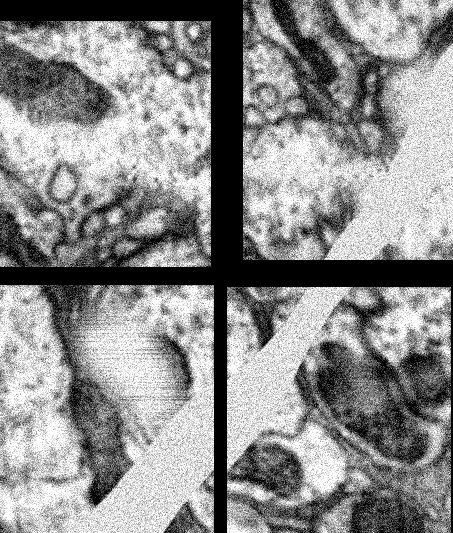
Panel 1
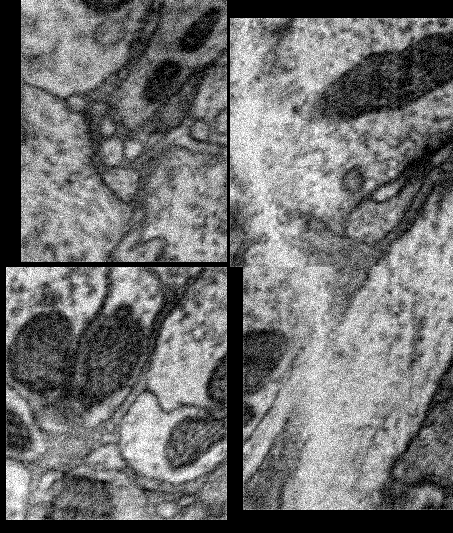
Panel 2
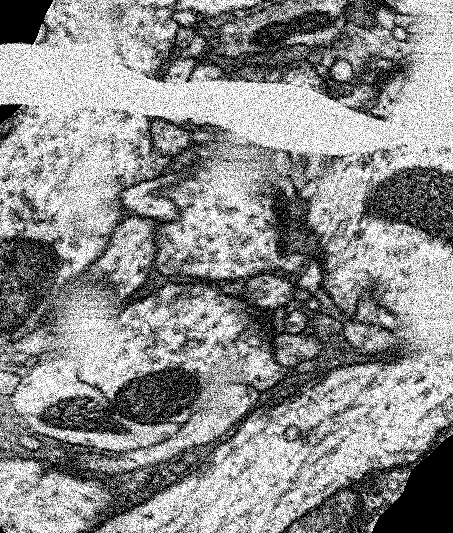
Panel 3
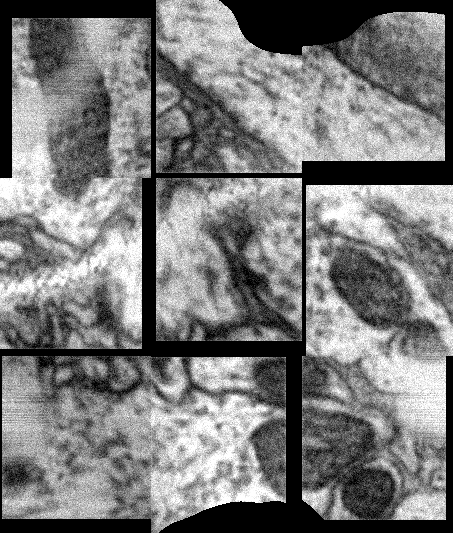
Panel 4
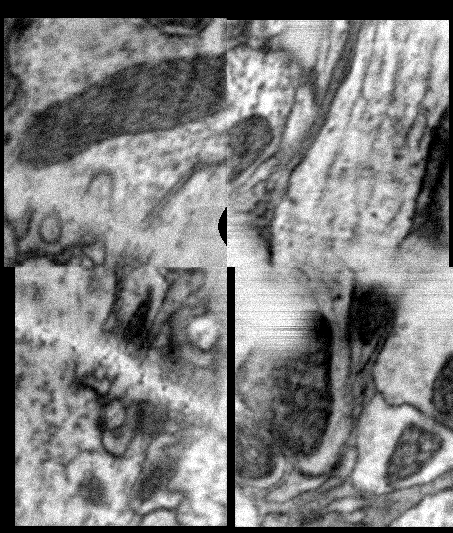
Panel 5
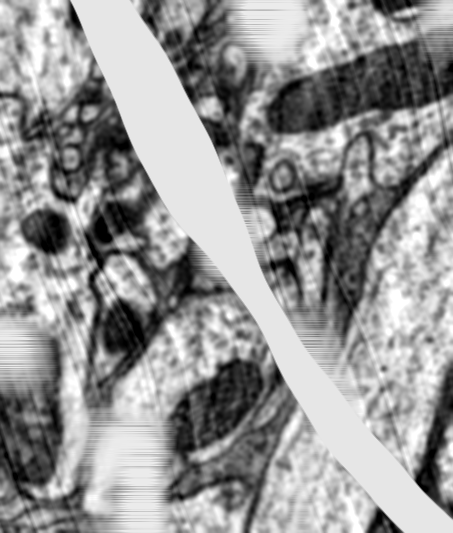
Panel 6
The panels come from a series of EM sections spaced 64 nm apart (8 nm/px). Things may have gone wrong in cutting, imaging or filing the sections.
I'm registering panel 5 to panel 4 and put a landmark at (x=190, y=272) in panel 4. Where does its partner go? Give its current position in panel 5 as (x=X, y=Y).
(x=208, y=497)

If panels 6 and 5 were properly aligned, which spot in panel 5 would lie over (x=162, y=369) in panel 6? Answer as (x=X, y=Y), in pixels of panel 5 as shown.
(x=409, y=343)

